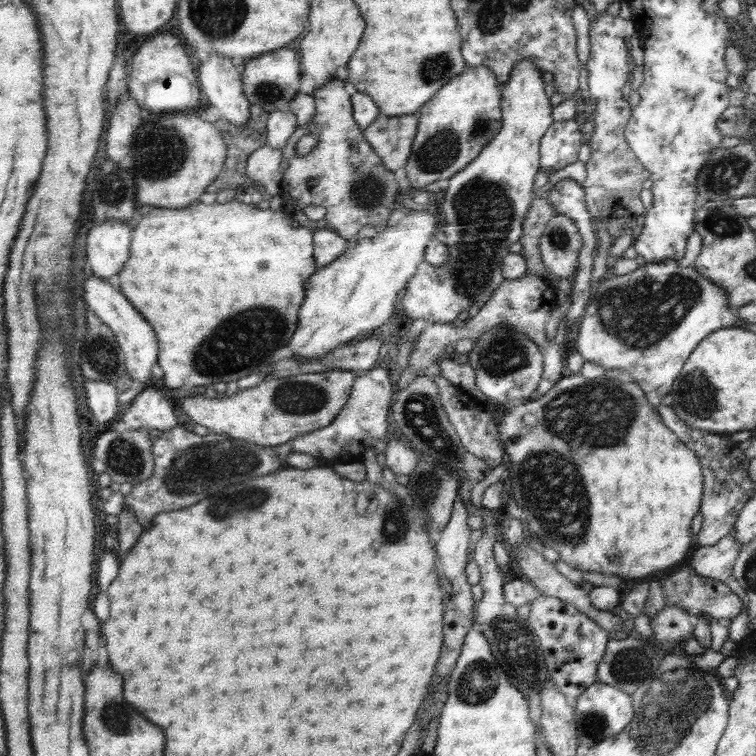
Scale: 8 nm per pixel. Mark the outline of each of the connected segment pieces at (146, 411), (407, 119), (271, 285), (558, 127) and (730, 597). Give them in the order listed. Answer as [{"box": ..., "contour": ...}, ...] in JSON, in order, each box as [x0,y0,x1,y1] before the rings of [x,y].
[{"box":[121,386,180,431],"contour":[[[151,386],[125,407],[121,420],[130,429],[157,428],[168,431],[180,426],[176,404],[166,398],[164,391]]]},{"box":[365,113,420,172],"contour":[[[381,113],[365,135],[393,172],[409,165],[420,128],[417,115],[388,116]]]},{"box":[117,196,321,389],"contour":[[[240,196],[225,204],[200,202],[188,208],[153,208],[149,214],[139,218],[134,228],[132,258],[130,258],[125,272],[117,279],[117,283],[123,293],[134,303],[134,306],[140,312],[144,312],[144,316],[150,320],[150,324],[156,328],[156,332],[160,336],[162,350],[160,350],[159,364],[164,369],[166,385],[172,389],[184,389],[188,385],[208,387],[216,382],[239,382],[242,378],[253,374],[268,373],[278,357],[285,353],[300,327],[302,307],[308,297],[307,285],[310,278],[321,270],[317,264],[315,249],[315,231],[302,225],[294,228],[291,217],[284,208],[278,211],[262,210],[252,203],[244,204]]]},{"box":[541,121,581,172],"contour":[[[553,121],[541,139],[541,168],[556,172],[578,163],[581,148],[581,126],[576,121]]]},{"box":[662,565,743,620],"contour":[[[690,565],[679,566],[673,574],[662,579],[662,590],[668,606],[680,606],[691,618],[703,616],[712,620],[732,620],[742,613],[743,602],[738,595],[724,582],[698,575]]]}]

